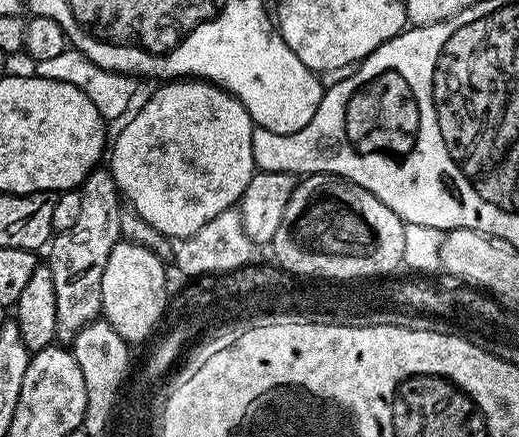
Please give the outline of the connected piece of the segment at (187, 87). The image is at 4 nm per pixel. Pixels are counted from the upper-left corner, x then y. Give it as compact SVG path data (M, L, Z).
M170 80L159 86L162 87L142 107L139 105L133 111L133 114L135 113L134 119L119 132L118 139L115 142L113 139L112 149L108 154L108 169L114 174L119 195L125 201L126 198L130 201L127 202L129 209L136 211L140 216L144 216L144 220L148 220L148 224L152 224L152 228L164 232L164 236L168 236L172 240L181 240L191 238L193 234L200 232L200 228L204 228L204 224L208 224L208 220L220 216L220 212L237 207L241 203L242 194L248 188L248 184L256 172L254 157L252 156L252 132L256 127L250 119L250 113L244 108L244 104L240 104L240 100L236 100L229 92L223 90L220 86L215 86L212 82L205 80Z

